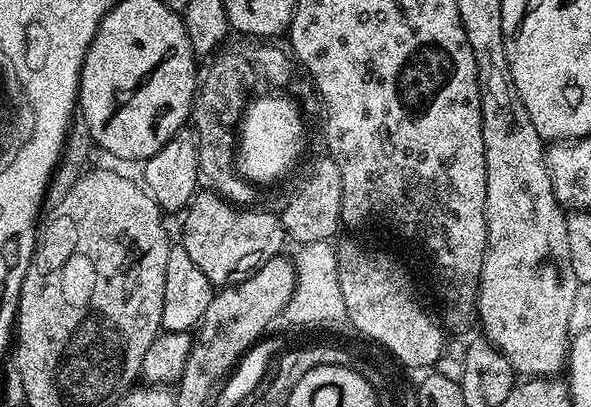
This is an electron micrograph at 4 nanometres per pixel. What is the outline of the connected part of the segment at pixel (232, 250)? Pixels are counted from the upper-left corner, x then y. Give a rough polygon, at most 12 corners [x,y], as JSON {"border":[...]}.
{"border":[[201,190],[180,247],[218,289],[287,244],[280,215]]}

